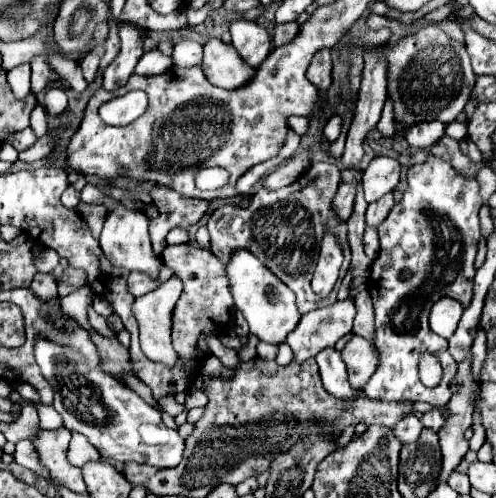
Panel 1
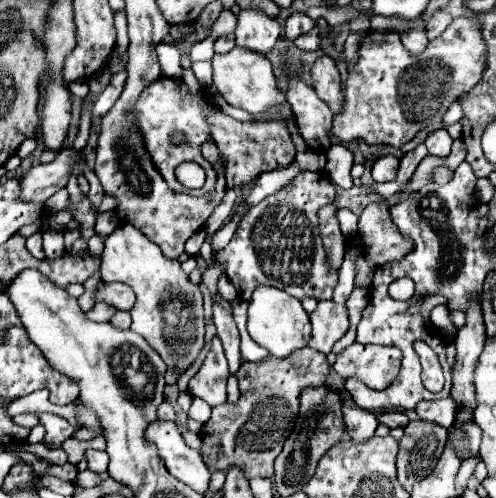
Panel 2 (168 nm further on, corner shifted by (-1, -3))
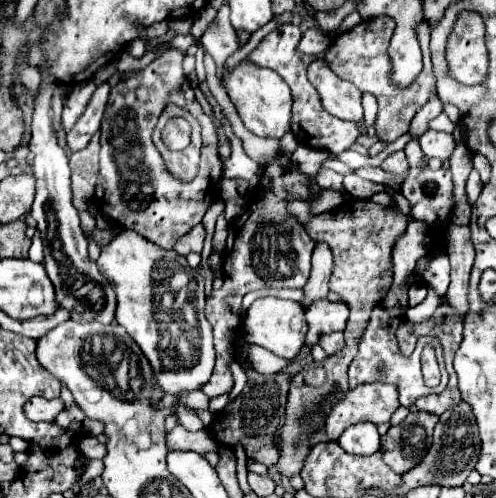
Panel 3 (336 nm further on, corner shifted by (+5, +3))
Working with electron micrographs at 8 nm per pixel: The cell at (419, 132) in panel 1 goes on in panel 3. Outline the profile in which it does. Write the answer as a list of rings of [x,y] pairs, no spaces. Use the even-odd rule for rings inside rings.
[[[428,130],[420,136],[420,146],[422,146],[422,152],[426,154],[426,158],[448,160],[456,148],[456,140],[452,134]]]

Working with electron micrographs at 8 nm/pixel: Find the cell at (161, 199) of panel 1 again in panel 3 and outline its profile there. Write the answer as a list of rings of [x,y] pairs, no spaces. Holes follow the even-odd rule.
[[[168,50],[148,68],[118,82],[110,90],[110,100],[102,118],[100,176],[94,194],[98,206],[112,222],[128,230],[136,230],[140,236],[166,250],[172,250],[180,236],[188,234],[202,222],[206,210],[214,202],[214,194],[218,192],[222,178],[222,160],[218,156],[214,124],[196,100],[196,94],[182,72],[182,60],[184,56],[180,50]],[[166,104],[176,104],[188,110],[202,126],[202,162],[200,172],[192,182],[180,182],[168,174],[160,152],[152,144],[152,130],[156,128]]]

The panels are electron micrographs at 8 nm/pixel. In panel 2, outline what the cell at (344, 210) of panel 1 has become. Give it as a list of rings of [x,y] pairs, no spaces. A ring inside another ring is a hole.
[[[326,204],[318,210],[318,218],[320,218],[320,236],[324,240],[328,260],[334,268],[340,268],[342,260],[344,260],[344,244],[346,242],[340,234],[336,212],[338,212],[338,208],[334,204]]]

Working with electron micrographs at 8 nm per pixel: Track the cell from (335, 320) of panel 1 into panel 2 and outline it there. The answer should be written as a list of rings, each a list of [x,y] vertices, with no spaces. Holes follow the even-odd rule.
[[[334,300],[318,302],[318,308],[310,314],[312,338],[308,348],[314,348],[322,354],[330,354],[336,340],[348,332],[348,308],[336,304]]]

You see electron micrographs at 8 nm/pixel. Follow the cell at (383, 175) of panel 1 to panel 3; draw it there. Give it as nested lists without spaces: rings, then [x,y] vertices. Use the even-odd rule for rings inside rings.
[[[400,150],[400,152],[394,152],[392,156],[388,156],[384,162],[382,162],[382,170],[386,174],[390,174],[392,178],[396,176],[404,176],[408,172],[408,160],[406,160],[406,154]]]

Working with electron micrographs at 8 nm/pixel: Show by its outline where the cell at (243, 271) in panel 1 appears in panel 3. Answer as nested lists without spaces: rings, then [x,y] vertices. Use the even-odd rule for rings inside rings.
[[[260,298],[256,300],[244,320],[244,338],[252,344],[258,344],[276,356],[284,360],[294,360],[302,346],[306,336],[306,320],[304,320],[304,308],[298,302],[292,300],[280,300],[280,298]]]

